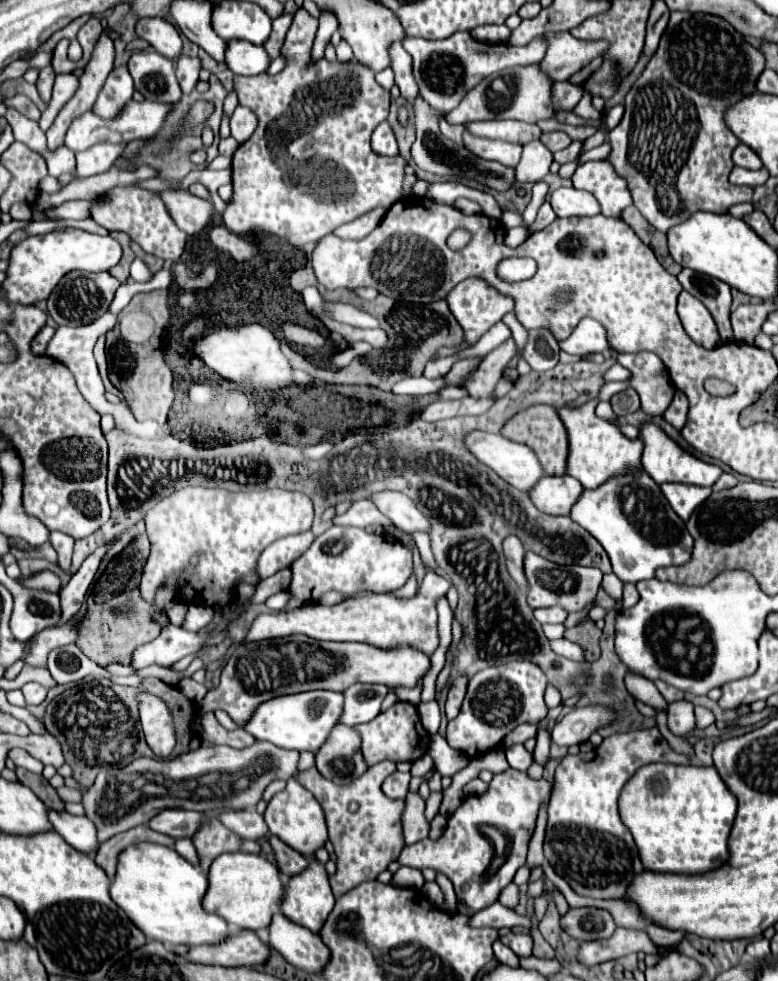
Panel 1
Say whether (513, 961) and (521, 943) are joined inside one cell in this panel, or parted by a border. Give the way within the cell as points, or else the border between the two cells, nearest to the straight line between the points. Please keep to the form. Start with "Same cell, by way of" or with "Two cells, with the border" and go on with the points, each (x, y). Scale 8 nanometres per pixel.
Two cells, with the border (500, 939), (500, 941), (503, 944), (505, 944), (505, 946), (511, 948), (511, 950), (515, 954), (517, 954), (518, 957), (520, 957)

